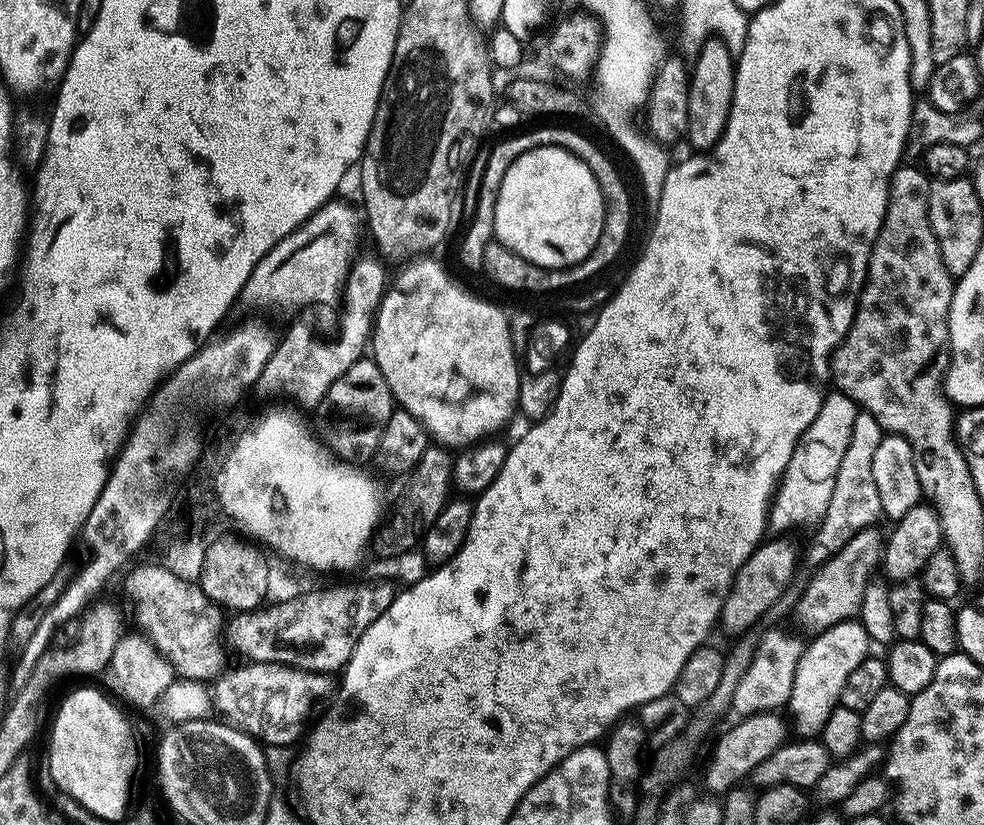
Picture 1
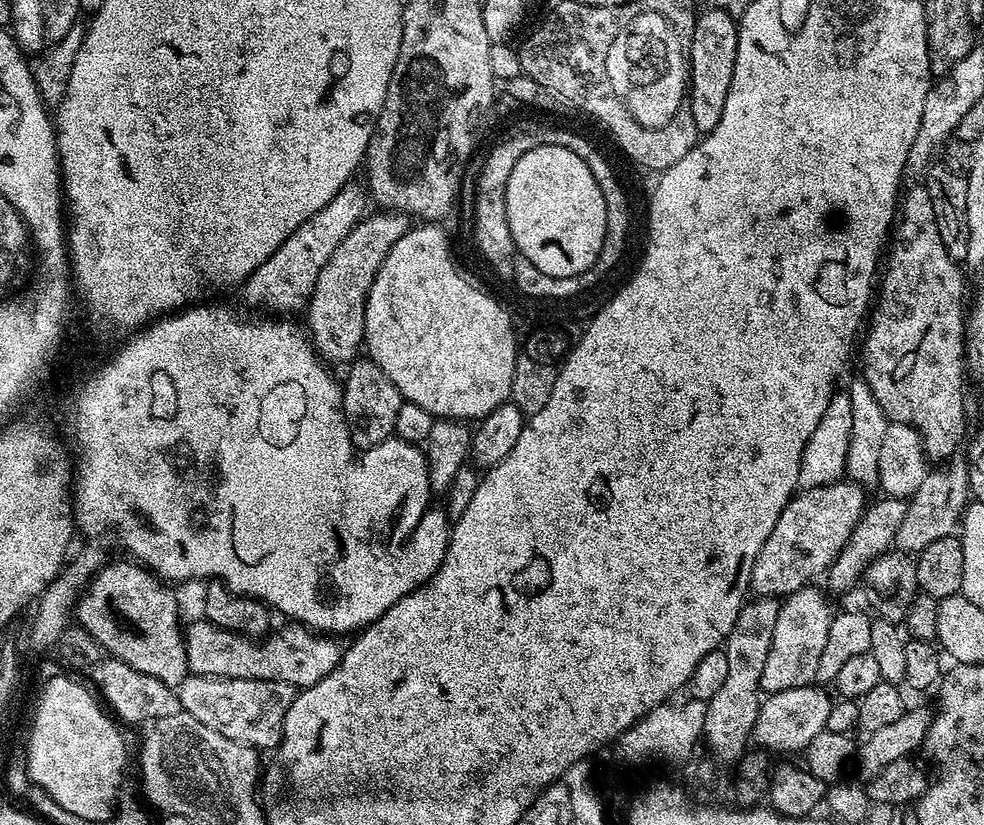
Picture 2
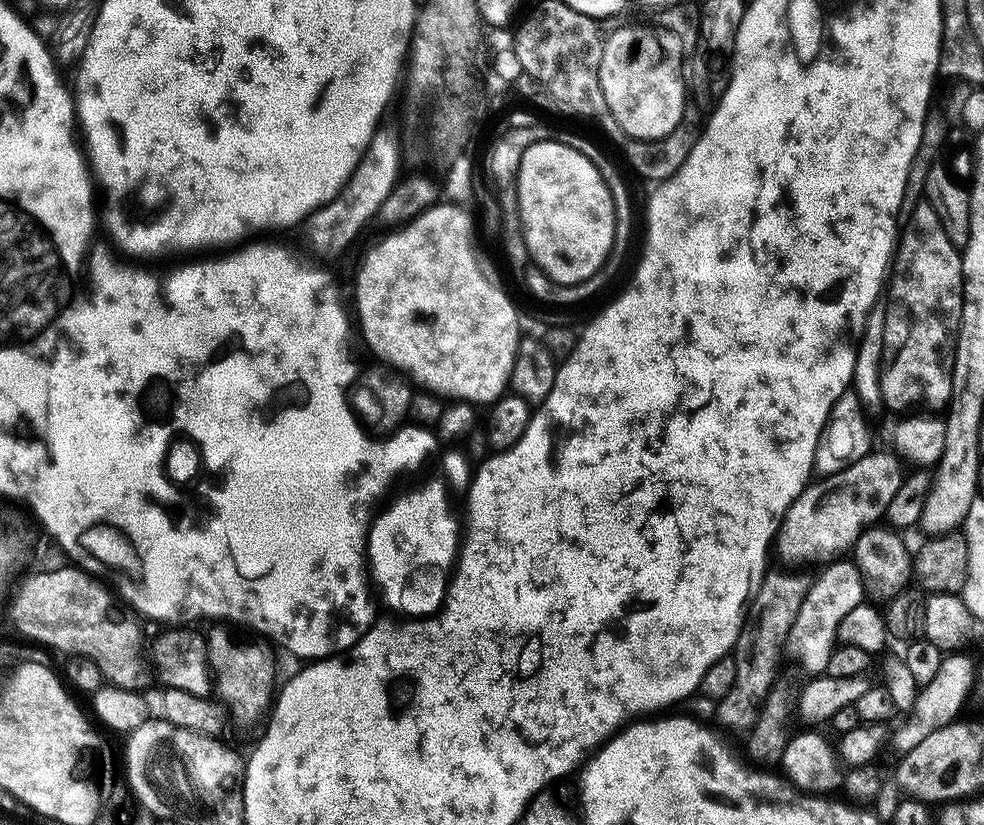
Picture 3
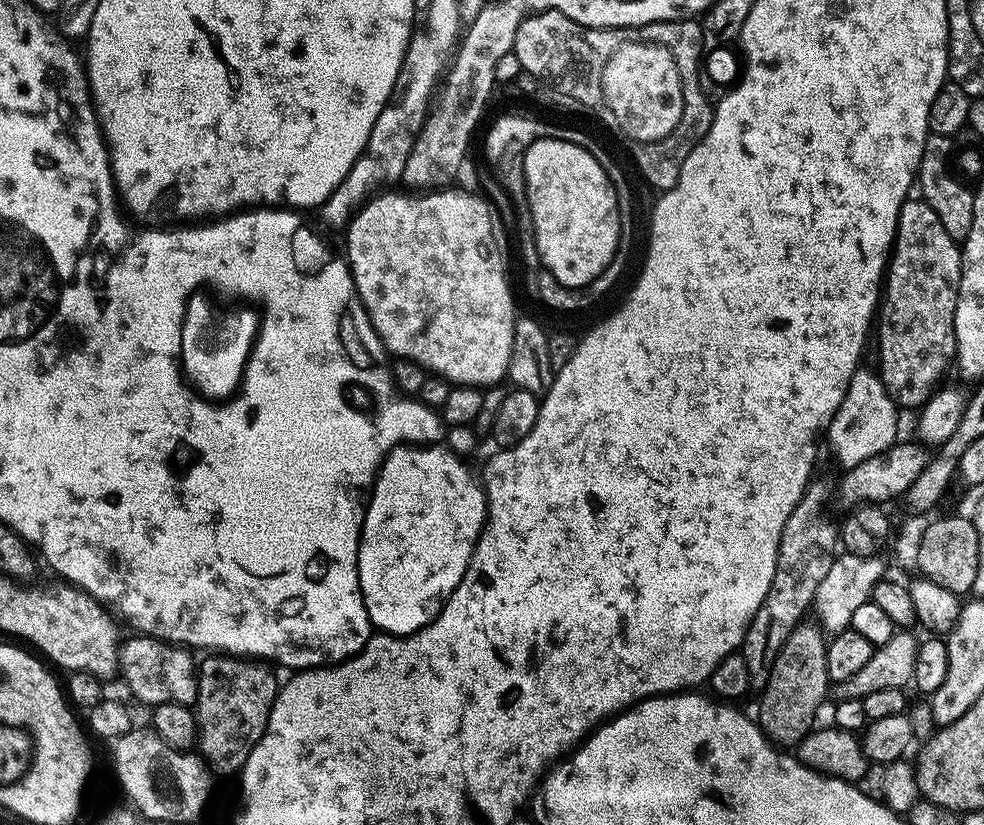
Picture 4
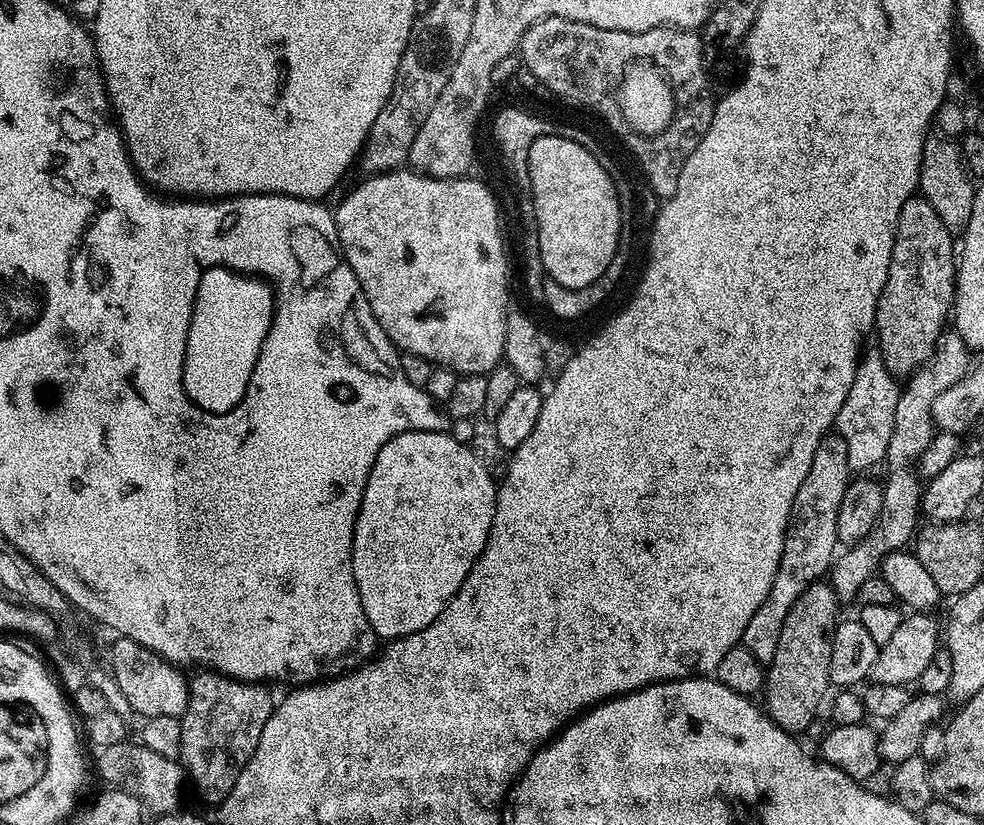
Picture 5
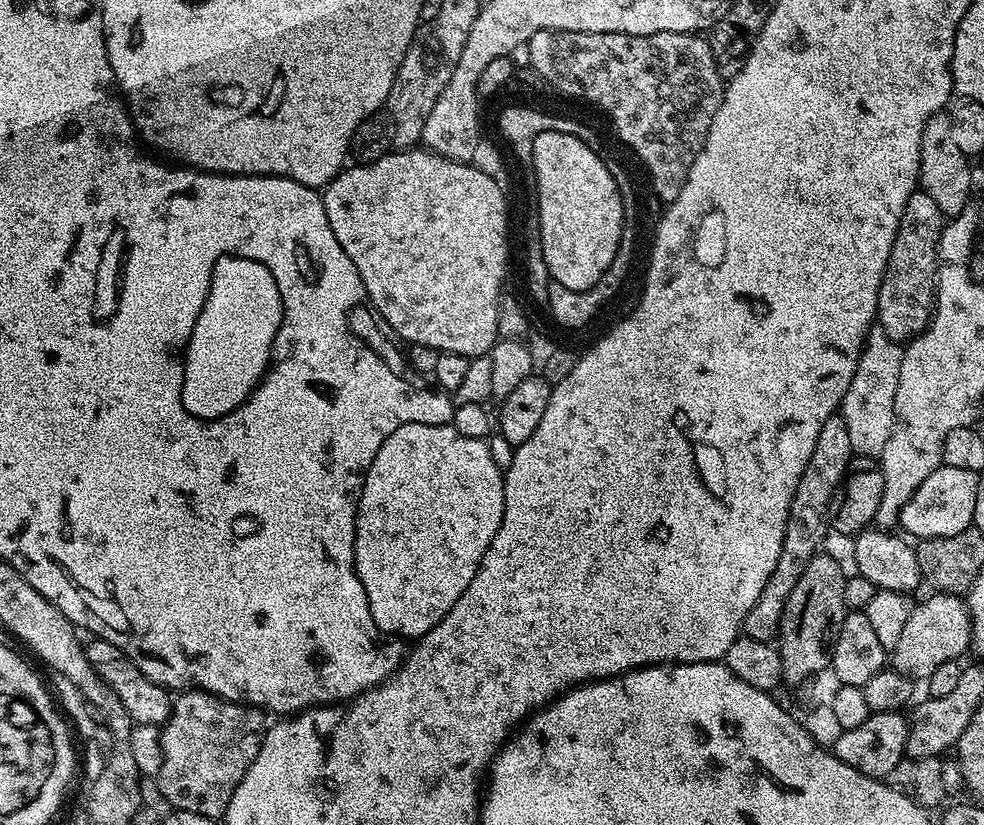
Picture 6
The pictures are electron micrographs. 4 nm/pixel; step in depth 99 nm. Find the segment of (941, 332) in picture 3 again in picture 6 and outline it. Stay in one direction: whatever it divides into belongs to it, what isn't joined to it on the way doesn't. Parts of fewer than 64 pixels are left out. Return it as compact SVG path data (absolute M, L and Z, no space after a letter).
M919 190L910 194L906 210L898 222L894 246L890 250L888 265L880 283L876 320L878 327L897 342L907 342L923 332L932 316L934 293L936 290L936 269L938 257L936 245L944 229L946 217L930 194Z

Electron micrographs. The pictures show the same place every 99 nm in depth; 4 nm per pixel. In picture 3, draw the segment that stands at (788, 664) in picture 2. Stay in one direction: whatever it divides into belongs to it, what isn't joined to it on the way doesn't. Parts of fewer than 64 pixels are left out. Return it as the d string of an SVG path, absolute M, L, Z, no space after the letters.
M837 559L825 568L828 569L817 580L809 583L806 598L802 598L802 606L798 606L794 626L790 626L786 645L787 659L792 659L802 671L812 672L808 674L827 673L830 654L838 646L836 635L842 618L866 600L860 570L851 559Z

